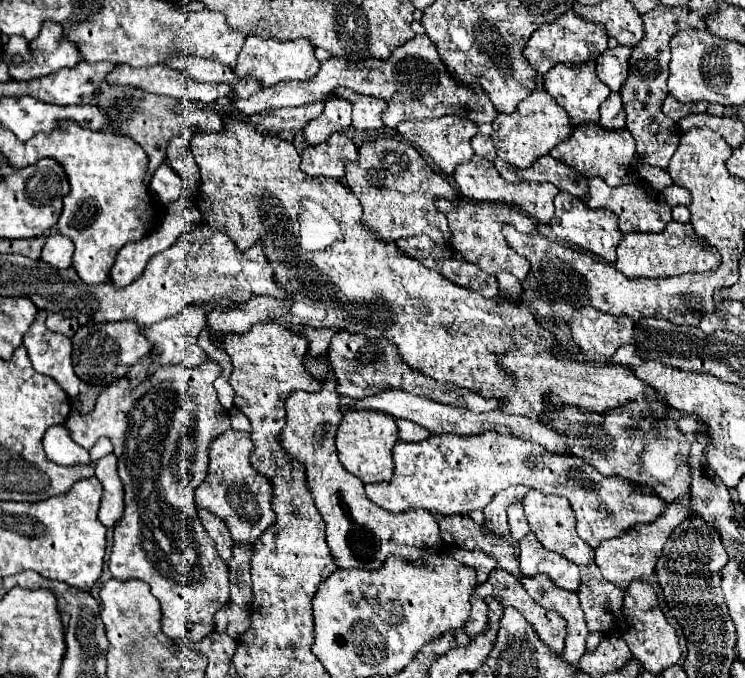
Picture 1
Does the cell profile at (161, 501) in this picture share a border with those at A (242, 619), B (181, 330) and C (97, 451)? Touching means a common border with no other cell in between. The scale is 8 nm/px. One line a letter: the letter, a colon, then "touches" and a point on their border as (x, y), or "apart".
A: touches (216, 613)
B: touches (162, 365)
C: touches (99, 438)

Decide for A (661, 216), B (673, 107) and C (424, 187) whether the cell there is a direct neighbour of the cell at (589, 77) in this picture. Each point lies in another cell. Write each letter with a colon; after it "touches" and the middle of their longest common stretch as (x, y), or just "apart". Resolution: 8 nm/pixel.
A: apart
B: apart
C: apart

